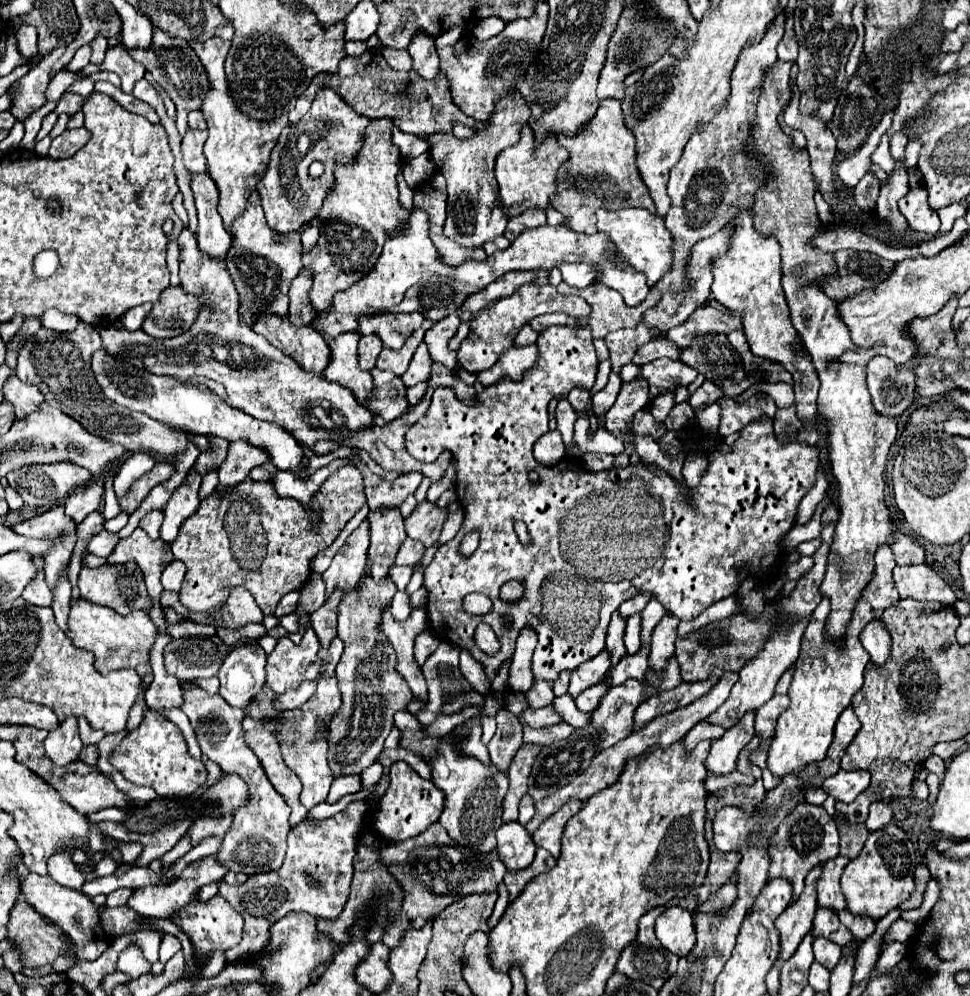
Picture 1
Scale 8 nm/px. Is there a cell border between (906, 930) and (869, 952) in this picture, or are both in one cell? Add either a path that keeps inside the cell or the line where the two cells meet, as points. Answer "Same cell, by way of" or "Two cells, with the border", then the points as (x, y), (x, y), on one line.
Two cells, with the border (881, 953), (881, 947), (886, 932), (888, 931), (889, 927), (901, 917)

